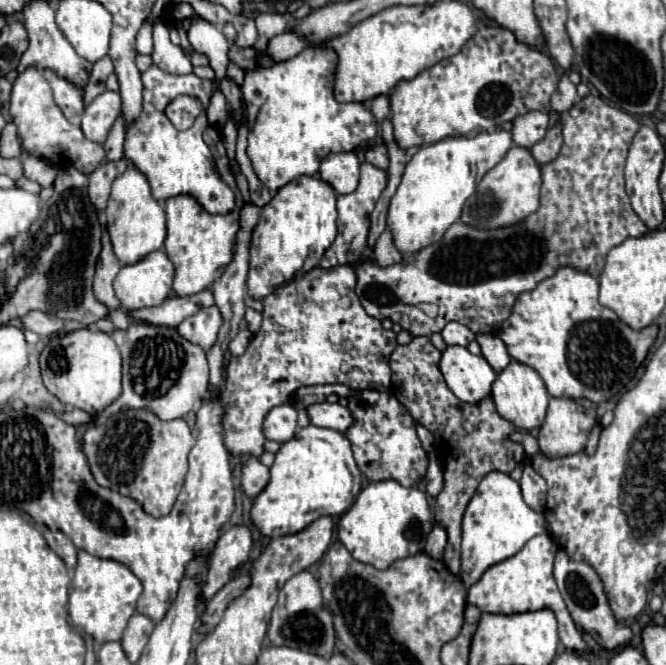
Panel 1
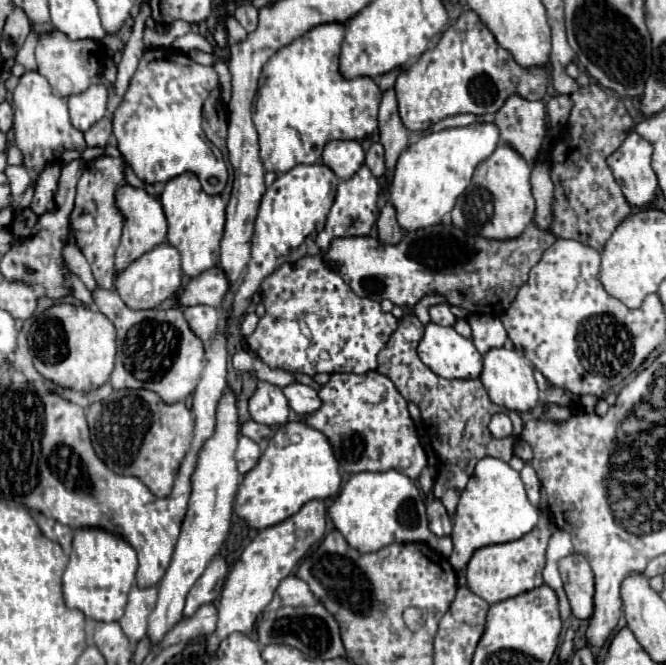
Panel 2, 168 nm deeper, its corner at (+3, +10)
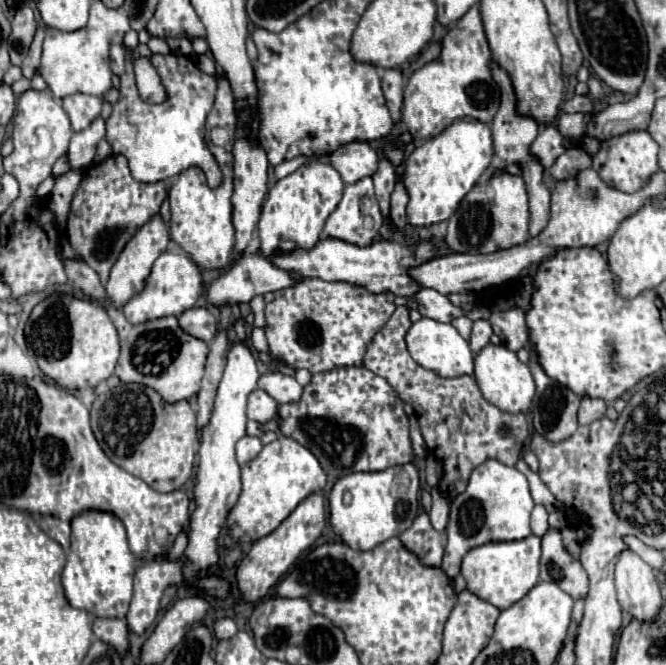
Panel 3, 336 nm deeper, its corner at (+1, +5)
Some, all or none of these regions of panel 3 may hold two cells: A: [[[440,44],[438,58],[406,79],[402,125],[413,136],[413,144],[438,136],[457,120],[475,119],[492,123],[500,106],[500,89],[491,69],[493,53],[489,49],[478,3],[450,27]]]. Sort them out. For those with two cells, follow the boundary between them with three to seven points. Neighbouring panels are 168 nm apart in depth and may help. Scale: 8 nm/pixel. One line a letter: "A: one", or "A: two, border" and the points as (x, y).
A: one

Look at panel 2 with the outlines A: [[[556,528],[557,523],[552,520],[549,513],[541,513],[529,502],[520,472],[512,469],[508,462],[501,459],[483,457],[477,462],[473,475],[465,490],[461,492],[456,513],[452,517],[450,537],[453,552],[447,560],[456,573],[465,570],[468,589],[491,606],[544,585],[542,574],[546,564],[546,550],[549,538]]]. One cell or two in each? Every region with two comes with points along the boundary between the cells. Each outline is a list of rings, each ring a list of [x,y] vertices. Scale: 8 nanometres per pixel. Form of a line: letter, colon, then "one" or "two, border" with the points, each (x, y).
A: two, border (541, 513), (536, 524), (518, 538), (478, 548), (468, 559), (465, 569)

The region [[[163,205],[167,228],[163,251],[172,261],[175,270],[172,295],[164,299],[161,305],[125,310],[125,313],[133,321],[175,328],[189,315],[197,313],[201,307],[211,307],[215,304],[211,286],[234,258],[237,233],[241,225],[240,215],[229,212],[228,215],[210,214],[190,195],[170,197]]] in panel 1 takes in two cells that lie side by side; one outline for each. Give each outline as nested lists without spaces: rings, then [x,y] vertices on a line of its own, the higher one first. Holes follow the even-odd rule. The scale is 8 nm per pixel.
[[[190,195],[170,197],[163,205],[167,228],[163,251],[175,270],[172,295],[187,297],[211,288],[234,258],[240,215],[229,212],[228,215],[210,214]]]
[[[211,288],[204,289],[196,295],[187,297],[168,296],[161,305],[144,307],[143,309],[125,310],[133,321],[149,323],[157,327],[178,327],[189,315],[194,315],[201,307],[214,305],[214,297]]]

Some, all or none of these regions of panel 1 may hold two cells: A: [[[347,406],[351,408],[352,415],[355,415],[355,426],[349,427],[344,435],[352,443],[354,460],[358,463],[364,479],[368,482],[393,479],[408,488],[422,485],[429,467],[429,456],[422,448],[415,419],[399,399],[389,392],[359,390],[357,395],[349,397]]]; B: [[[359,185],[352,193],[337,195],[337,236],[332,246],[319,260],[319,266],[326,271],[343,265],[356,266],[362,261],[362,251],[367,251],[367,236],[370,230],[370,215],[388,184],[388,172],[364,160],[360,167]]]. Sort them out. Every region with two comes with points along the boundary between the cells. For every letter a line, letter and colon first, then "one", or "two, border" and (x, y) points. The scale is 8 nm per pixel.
A: one
B: one

